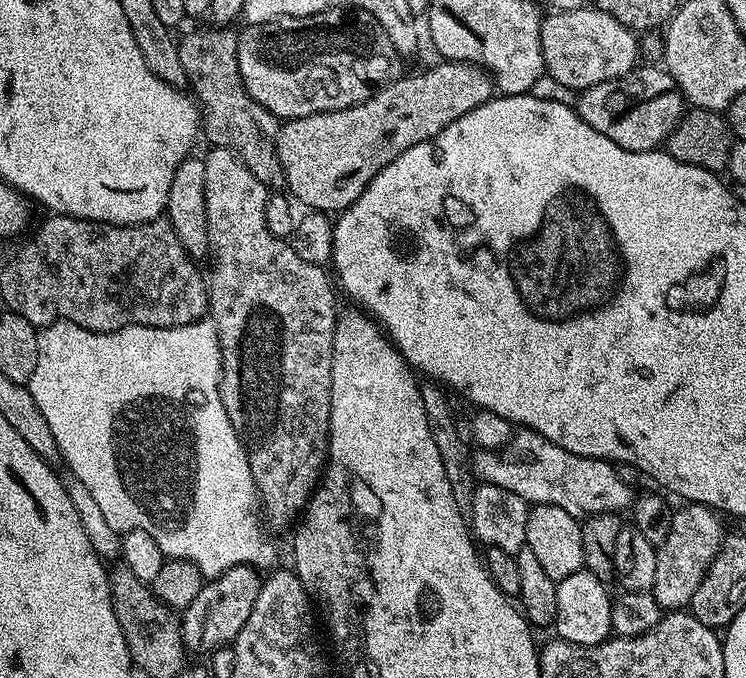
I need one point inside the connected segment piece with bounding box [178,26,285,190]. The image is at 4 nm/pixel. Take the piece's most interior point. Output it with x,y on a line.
231,119

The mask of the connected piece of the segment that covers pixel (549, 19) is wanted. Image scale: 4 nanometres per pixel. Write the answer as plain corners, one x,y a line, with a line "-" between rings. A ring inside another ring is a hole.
598,6
553,11
543,17
540,45
544,55
544,71
558,78
562,86
583,90
614,78
622,78
637,67
642,56
642,44
637,33
622,26
618,18
606,14

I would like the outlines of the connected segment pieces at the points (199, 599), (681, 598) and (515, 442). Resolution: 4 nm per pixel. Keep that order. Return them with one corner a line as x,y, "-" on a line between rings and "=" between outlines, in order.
239,564
220,576
211,577
202,586
202,590
198,590
194,602
183,608
178,620
187,651
192,654
194,652
211,654
218,648
231,645
242,630
242,626
246,626
250,610
254,610
254,598
258,598
261,583
261,573
246,564
=
688,502
680,507
684,508
677,507
673,511
669,533
656,550
658,566
654,570
651,594
664,610
684,610
691,605
694,590
702,586
702,578
726,539
726,531
720,525
721,517
707,504
=
525,427
513,431
507,448
477,451
471,461
472,475
480,484
502,486
502,490
518,494
518,498
528,501
529,505
560,506
566,514
577,518
587,518
599,512
620,514
634,500
633,489
618,478
609,461
570,454
570,450
562,450
562,446

